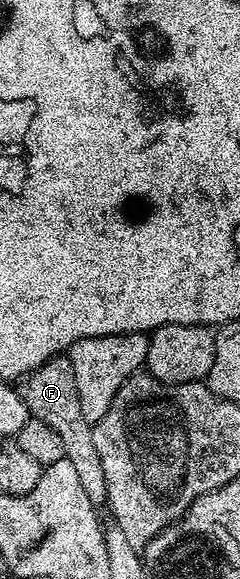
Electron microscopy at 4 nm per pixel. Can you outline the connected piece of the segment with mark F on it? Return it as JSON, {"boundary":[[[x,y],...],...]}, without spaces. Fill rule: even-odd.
{"boundary":[[[66,355],[52,356],[37,370],[18,381],[19,397],[25,402],[30,419],[45,422],[61,438],[65,445],[65,459],[73,462],[79,481],[85,489],[89,502],[97,506],[106,505],[105,470],[101,470],[101,457],[97,454],[97,445],[93,443],[93,425],[85,422],[81,411],[81,402],[77,398],[77,381],[73,379],[73,366]]]}

